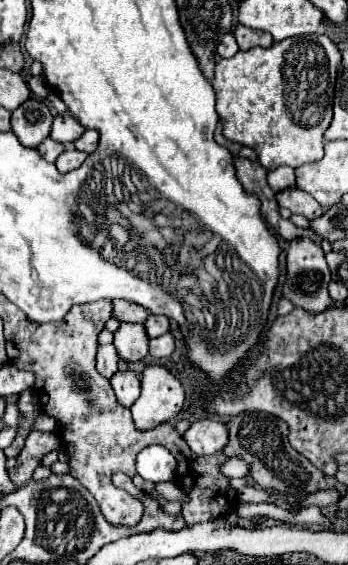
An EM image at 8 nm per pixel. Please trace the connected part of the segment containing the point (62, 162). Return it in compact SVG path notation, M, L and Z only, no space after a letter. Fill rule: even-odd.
M66 147L66 151L56 159L56 169L58 169L60 173L68 173L68 171L80 167L86 157L88 157L86 153L76 151L74 147Z

